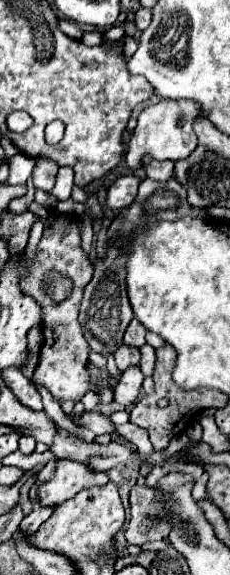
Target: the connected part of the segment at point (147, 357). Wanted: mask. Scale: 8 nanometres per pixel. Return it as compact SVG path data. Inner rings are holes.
M143 345L141 349L141 371L145 377L149 377L153 373L153 365L155 365L155 349L151 345Z

